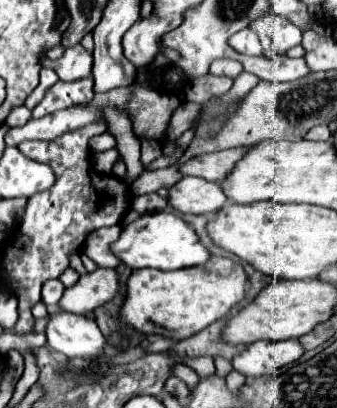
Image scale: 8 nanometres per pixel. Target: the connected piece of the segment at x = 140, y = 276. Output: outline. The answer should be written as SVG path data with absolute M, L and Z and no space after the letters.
M212 257L204 267L190 267L178 271L136 269L128 279L128 297L120 309L122 321L134 329L144 327L144 319L174 331L172 339L186 339L214 321L226 317L236 303L246 297L248 275L240 263L226 257Z

